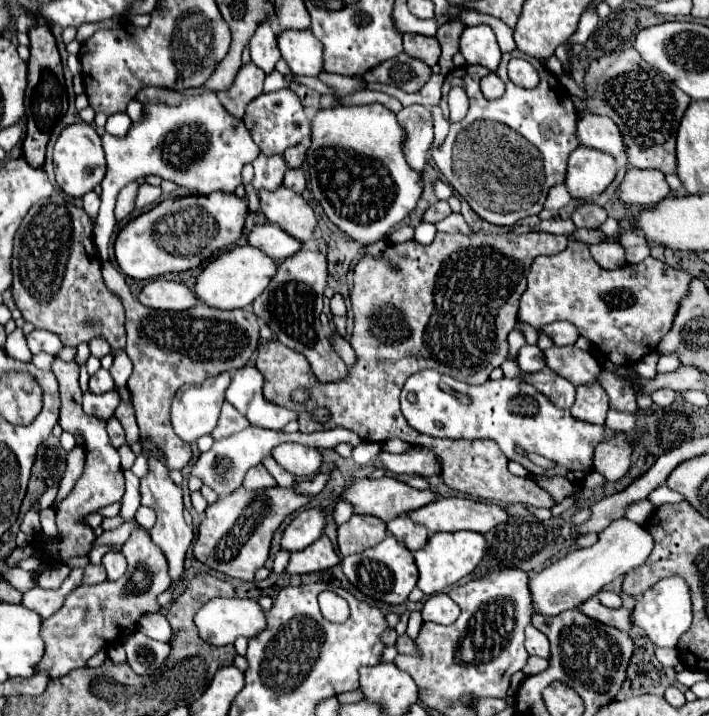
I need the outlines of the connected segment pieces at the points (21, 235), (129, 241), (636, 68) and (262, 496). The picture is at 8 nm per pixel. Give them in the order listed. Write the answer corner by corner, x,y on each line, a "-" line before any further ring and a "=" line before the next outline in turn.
62,195
40,199
30,207
14,237
12,297
22,317
36,329
56,333
64,345
76,347
92,337
106,337
112,353
126,343
124,307
102,281
100,257
88,213
=
214,191
210,195
188,195
162,201
154,209
128,221
116,239
116,261
132,279
152,279
164,273
188,271
206,259
232,247
244,231
248,197
=
636,49
622,53
610,53
594,59
584,75
586,99
574,97
576,109
610,117
624,139
628,163
636,169
658,169
662,173
674,173
676,167
676,131
684,111
690,105
690,97
672,83
668,75
662,75
654,67
642,61
=
238,487
230,495
220,497
214,505
208,505
192,553
200,563
214,571
242,581
252,581
256,569
264,567
268,559
274,531
280,527
284,517
302,505
308,505
310,499
310,495
298,493
296,487
268,487
258,491
246,491

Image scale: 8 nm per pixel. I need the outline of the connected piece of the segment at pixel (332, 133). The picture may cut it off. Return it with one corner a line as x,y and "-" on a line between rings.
378,103
364,107
338,105
334,109
320,109
312,121
312,145
308,149
310,191
320,201
328,219
354,241
370,245
384,239
384,235
398,225
420,199
424,189
422,175
408,165
402,151
402,139
404,131
398,125
396,115

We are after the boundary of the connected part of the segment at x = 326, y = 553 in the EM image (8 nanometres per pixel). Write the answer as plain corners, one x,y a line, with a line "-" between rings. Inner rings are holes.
322,535
304,551
290,555
286,573
304,575
304,573
314,573
314,571
326,571
338,563
340,563
340,557
336,555
332,541
326,535

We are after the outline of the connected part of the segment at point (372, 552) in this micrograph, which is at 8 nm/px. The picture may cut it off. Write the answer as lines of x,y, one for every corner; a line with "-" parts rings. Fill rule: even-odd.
388,535
376,547
370,547
366,551
344,557
342,569
344,569
344,575
348,577
348,581
358,591
362,591
366,597
372,597
376,601
384,601
390,605
404,603
418,581
418,569
416,569
412,551
408,551
408,547
402,545
402,541
394,539
392,535

